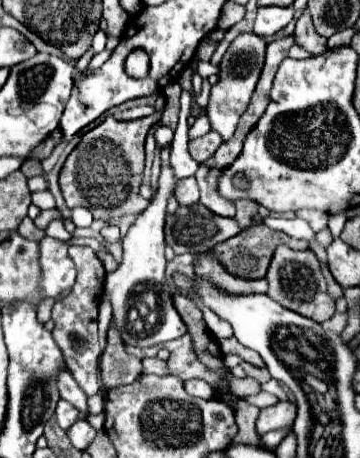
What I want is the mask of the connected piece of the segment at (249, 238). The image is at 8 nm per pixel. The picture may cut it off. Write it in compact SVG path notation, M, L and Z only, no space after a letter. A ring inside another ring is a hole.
M261 220L257 224L251 224L247 230L243 230L241 234L217 244L211 254L213 258L217 258L231 274L239 276L239 278L265 278L265 272L269 268L269 262L271 262L271 256L273 256L273 250L275 246L279 244L287 244L289 248L293 250L305 250L309 248L309 242L307 240L297 240L297 238L291 238L287 236L285 232L277 232L277 230L271 230L267 228Z

